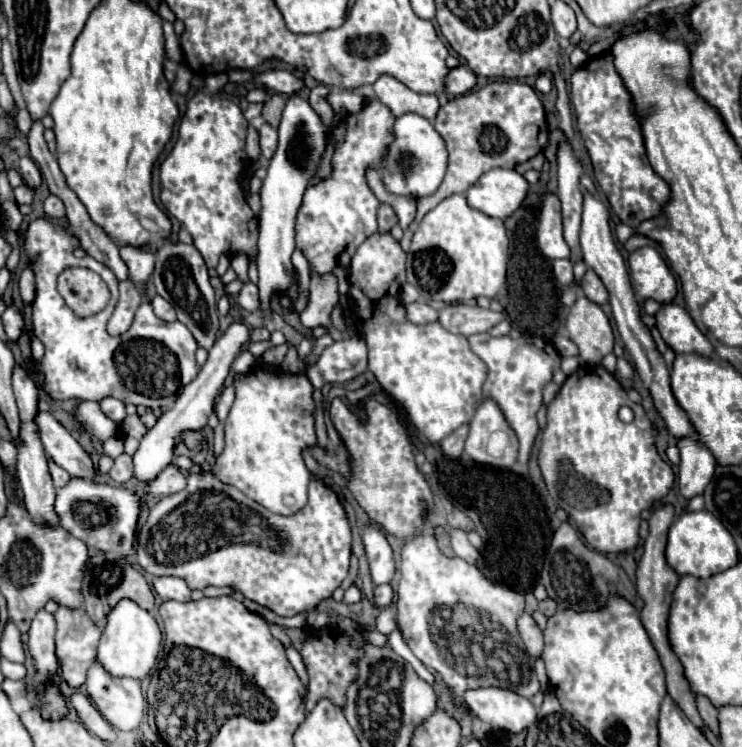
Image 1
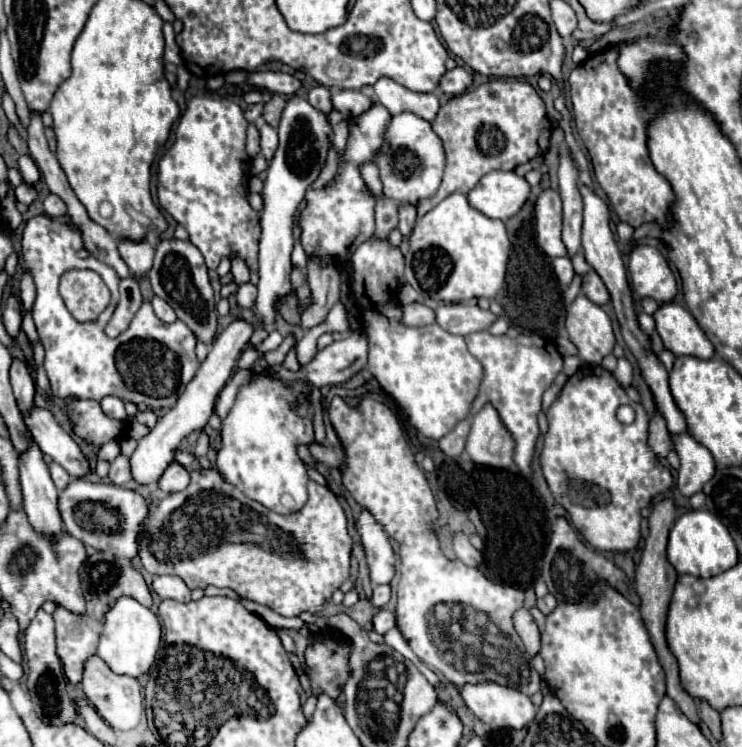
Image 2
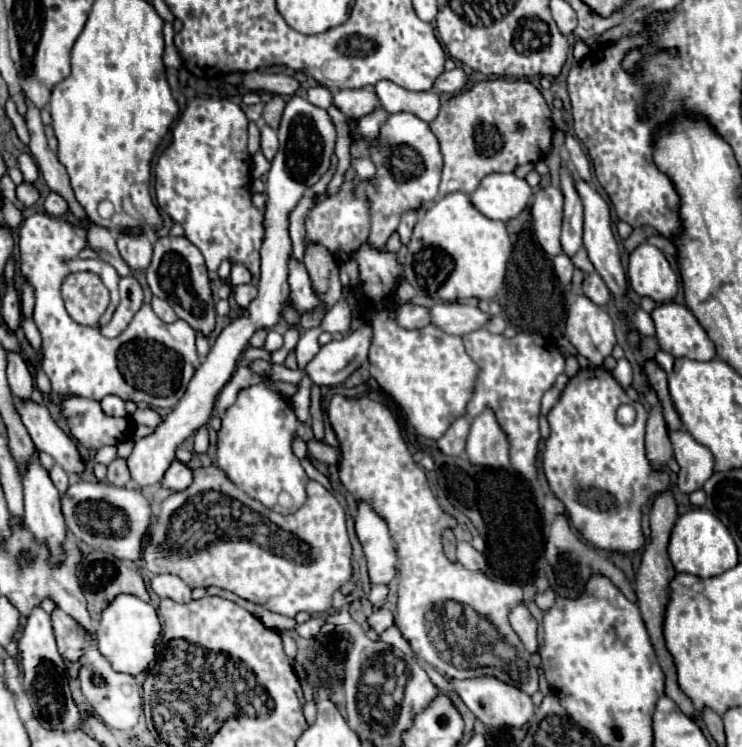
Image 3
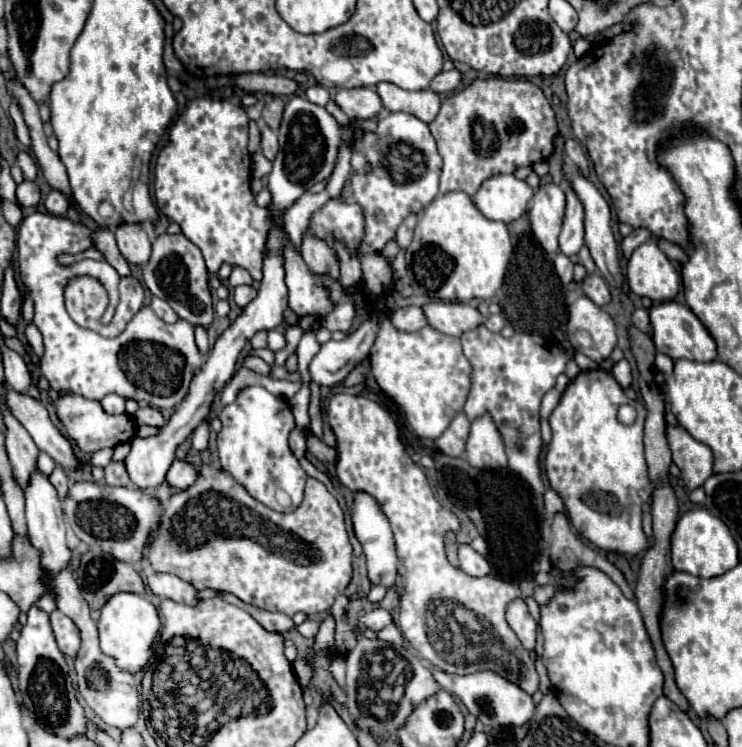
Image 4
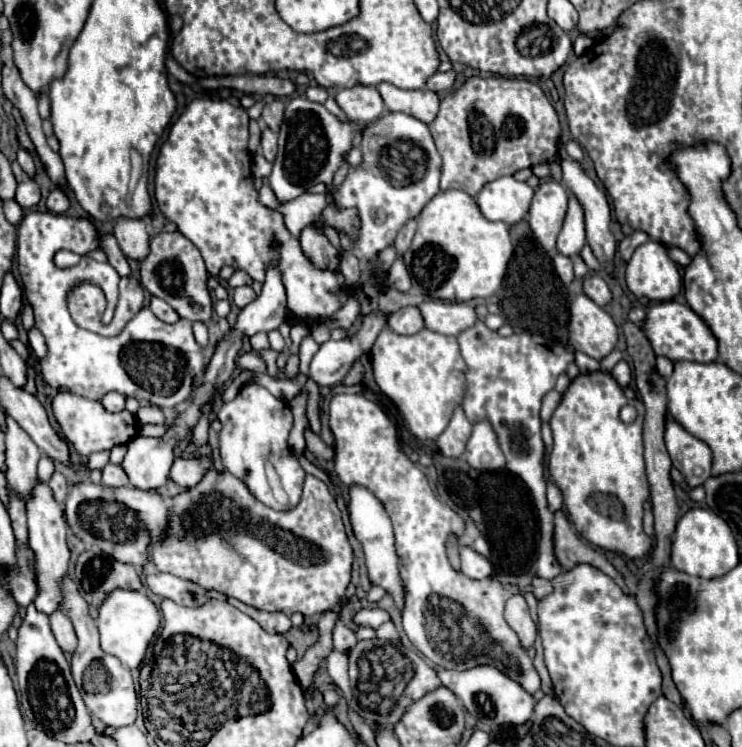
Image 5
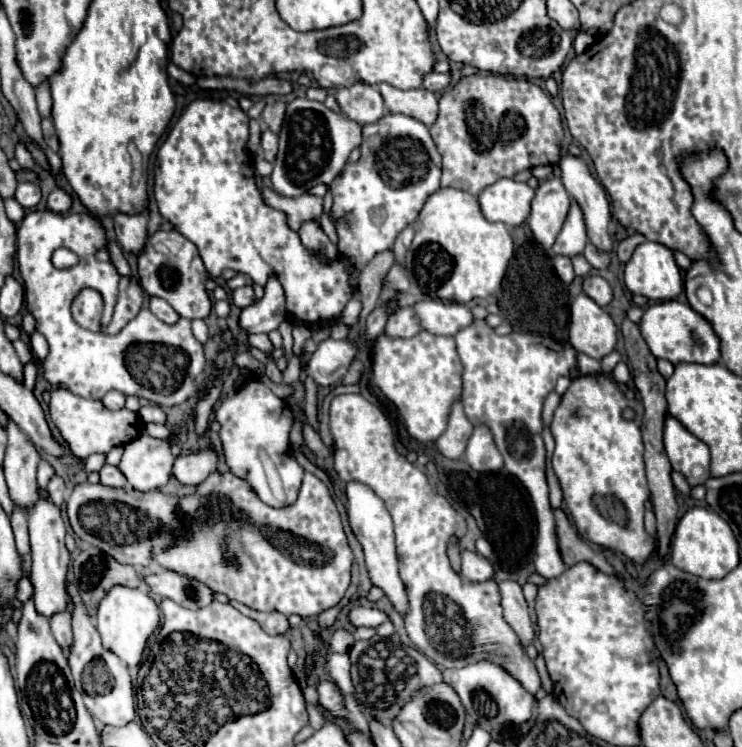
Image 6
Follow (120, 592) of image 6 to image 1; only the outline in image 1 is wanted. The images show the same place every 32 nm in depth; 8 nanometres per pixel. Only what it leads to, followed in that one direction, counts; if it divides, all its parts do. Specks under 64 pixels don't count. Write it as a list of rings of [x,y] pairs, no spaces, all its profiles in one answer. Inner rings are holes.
[[[124,598],[108,614],[108,622],[102,630],[102,638],[98,644],[98,660],[112,676],[144,678],[156,664],[160,642],[162,634],[156,618],[148,610],[138,606],[134,600]]]

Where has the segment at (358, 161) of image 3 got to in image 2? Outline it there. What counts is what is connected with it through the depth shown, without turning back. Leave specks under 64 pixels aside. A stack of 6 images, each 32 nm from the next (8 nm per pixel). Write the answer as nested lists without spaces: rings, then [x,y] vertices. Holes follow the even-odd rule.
[[[362,162],[360,164],[360,174],[362,174],[362,180],[374,190],[376,196],[380,196],[380,182],[378,182],[378,176],[376,176],[378,168],[374,162]]]

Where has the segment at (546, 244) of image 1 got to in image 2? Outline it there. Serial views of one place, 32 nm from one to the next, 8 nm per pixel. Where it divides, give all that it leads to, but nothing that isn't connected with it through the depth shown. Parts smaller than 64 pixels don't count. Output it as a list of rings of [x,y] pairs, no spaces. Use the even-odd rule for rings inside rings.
[[[546,188],[536,196],[534,202],[534,214],[536,214],[536,236],[540,248],[550,256],[564,256],[564,244],[560,238],[562,230],[562,198],[558,190]]]

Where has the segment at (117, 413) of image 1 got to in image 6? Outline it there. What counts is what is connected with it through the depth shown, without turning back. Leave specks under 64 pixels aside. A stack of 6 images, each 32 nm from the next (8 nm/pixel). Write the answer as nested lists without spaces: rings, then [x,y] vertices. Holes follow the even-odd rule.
[[[110,390],[104,398],[102,398],[102,404],[106,406],[106,408],[110,408],[110,410],[120,410],[120,408],[124,408],[124,394],[122,392],[118,392],[118,390]]]

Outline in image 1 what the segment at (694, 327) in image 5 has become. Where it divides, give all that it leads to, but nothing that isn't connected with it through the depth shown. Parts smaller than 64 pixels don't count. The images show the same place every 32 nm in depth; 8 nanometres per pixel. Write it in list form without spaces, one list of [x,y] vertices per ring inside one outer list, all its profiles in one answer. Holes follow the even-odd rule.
[[[664,304],[656,312],[656,328],[660,330],[666,346],[672,348],[676,354],[694,352],[704,358],[710,358],[714,352],[712,344],[698,330],[688,310],[678,304]]]

